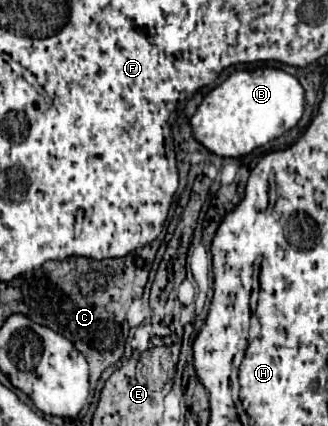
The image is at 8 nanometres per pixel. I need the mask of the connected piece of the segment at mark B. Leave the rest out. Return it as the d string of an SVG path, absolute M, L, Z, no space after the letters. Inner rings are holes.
M257 68L253 72L237 70L223 84L213 88L203 98L197 112L191 116L191 128L193 128L195 140L203 144L209 152L221 158L241 158L241 156L251 154L255 148L279 138L287 130L291 130L301 120L303 106L305 106L303 88L295 76L277 68Z

